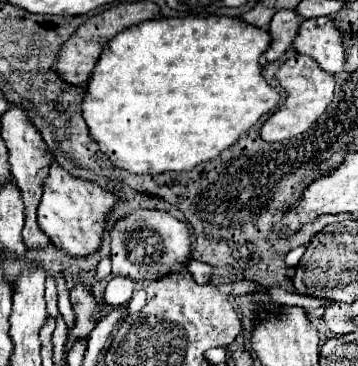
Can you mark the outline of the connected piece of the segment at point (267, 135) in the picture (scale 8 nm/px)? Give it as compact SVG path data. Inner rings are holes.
M292 54L276 72L276 80L280 82L282 90L286 92L284 104L262 124L260 138L266 142L282 142L290 140L302 132L306 132L328 108L334 98L334 76L322 72L310 56Z

